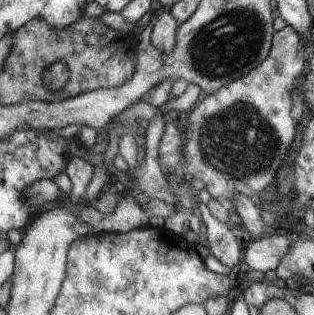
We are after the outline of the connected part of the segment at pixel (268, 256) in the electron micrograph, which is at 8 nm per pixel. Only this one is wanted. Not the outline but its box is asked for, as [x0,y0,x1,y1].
[243,231,292,273]

